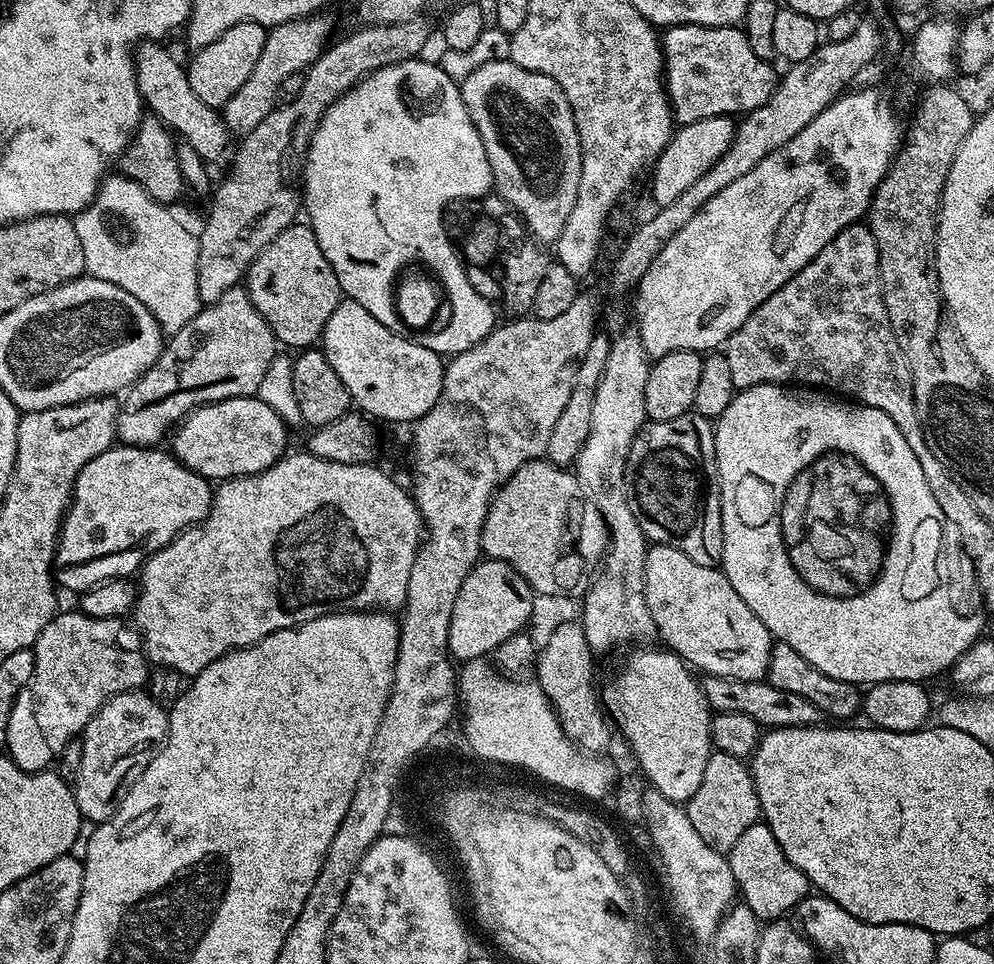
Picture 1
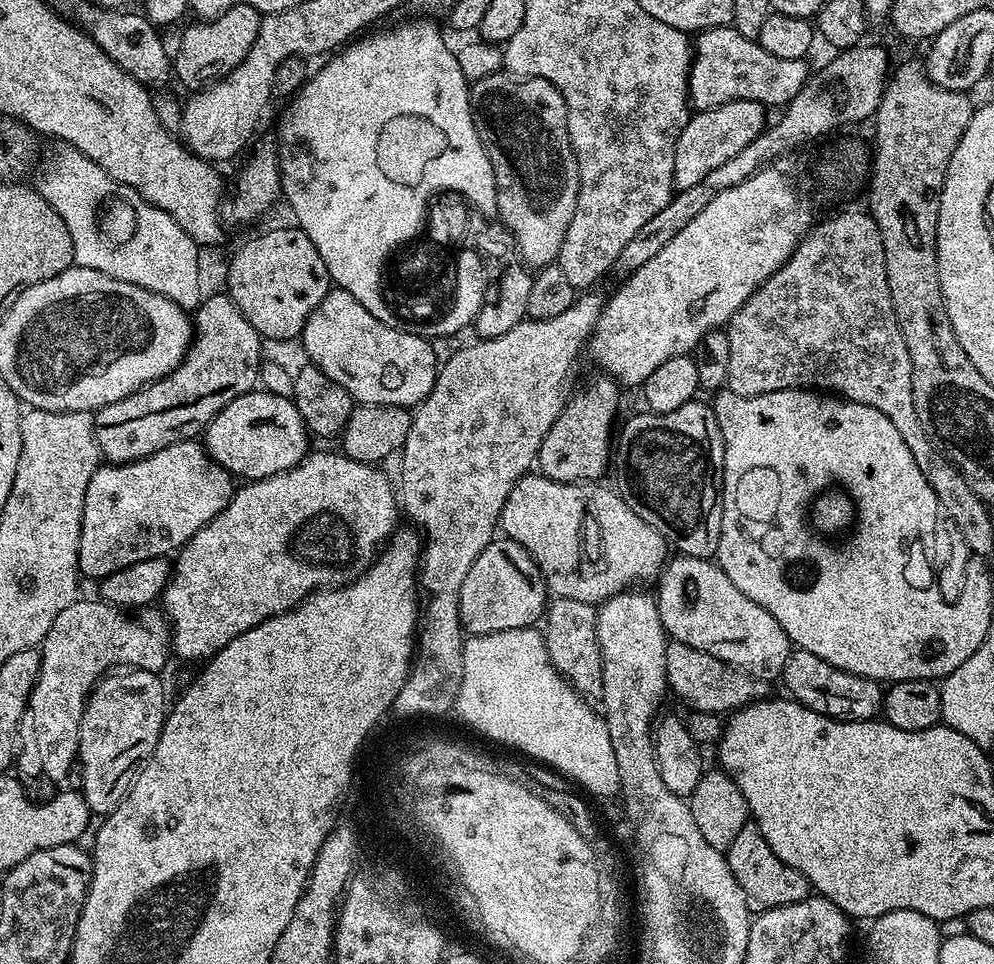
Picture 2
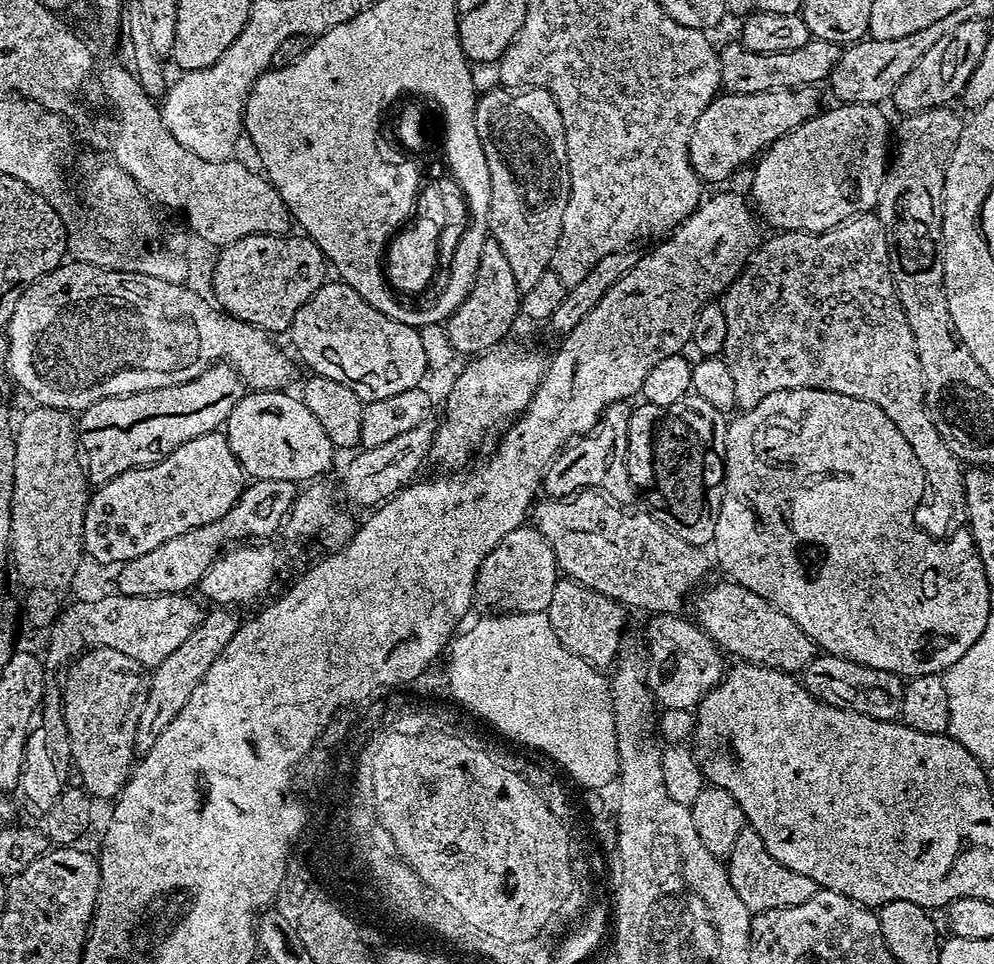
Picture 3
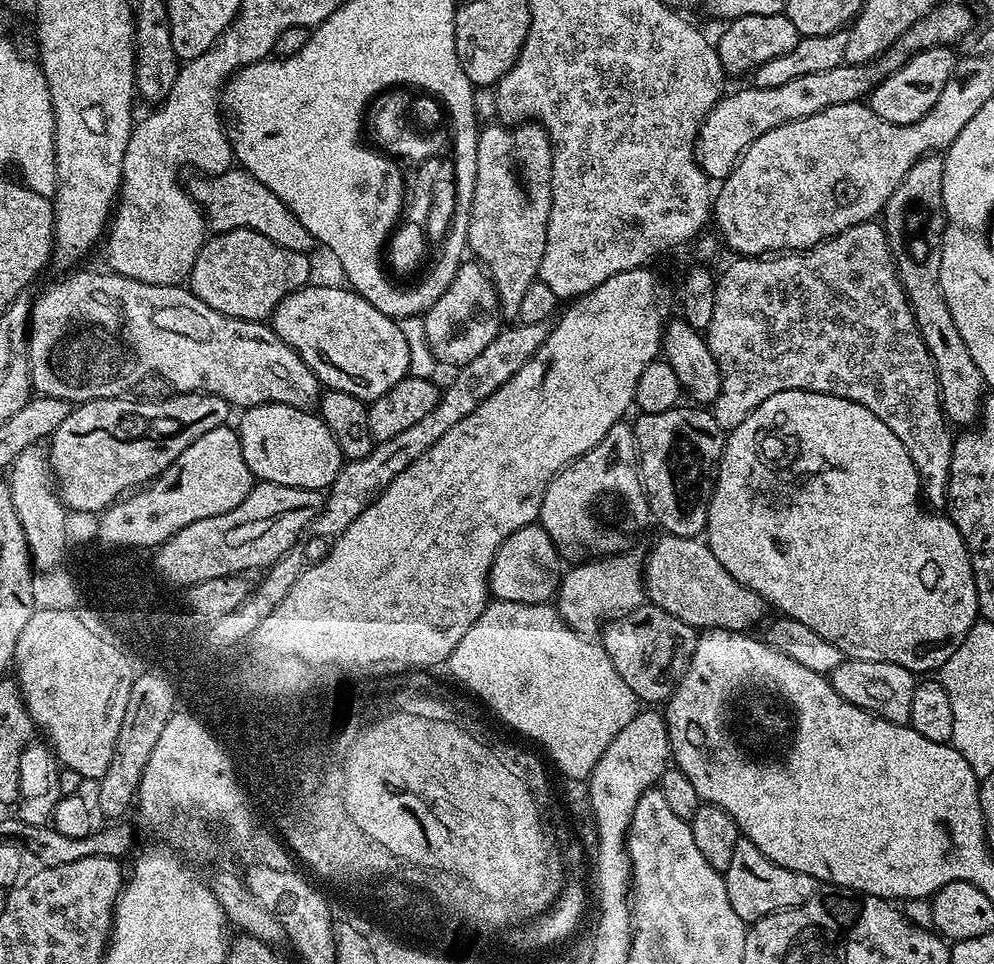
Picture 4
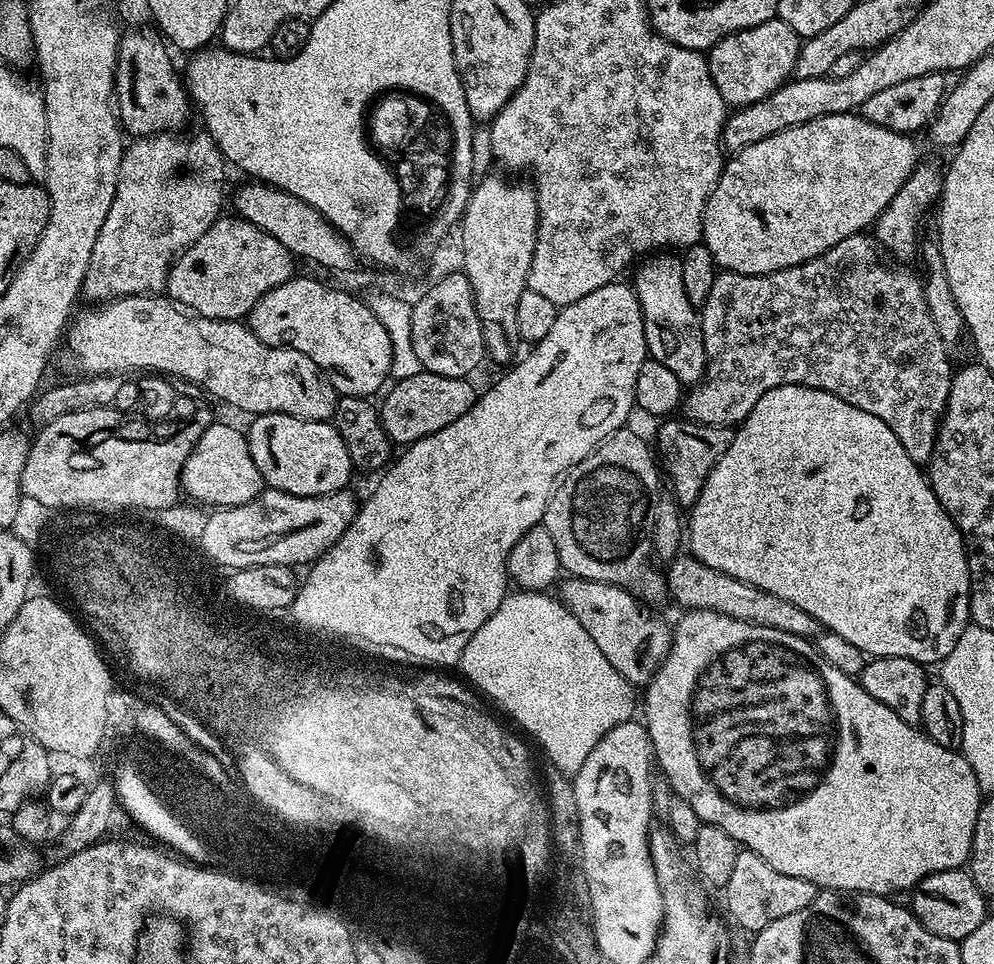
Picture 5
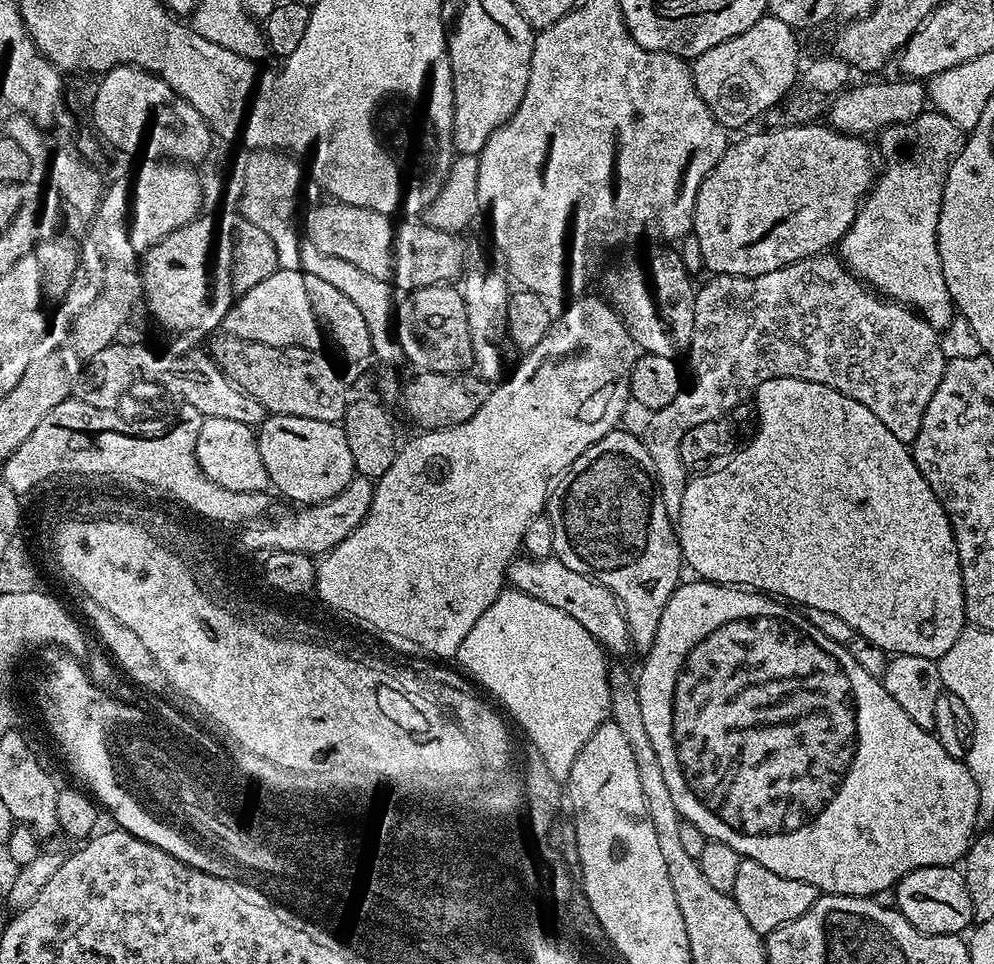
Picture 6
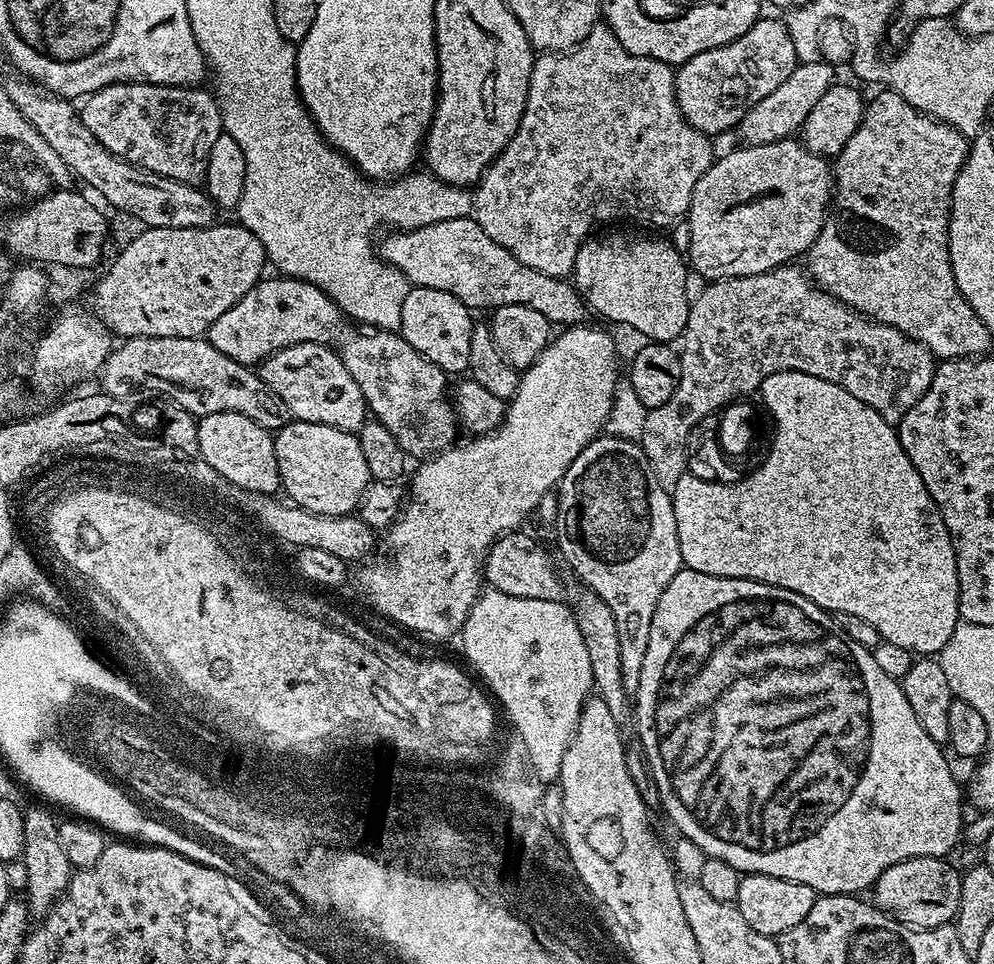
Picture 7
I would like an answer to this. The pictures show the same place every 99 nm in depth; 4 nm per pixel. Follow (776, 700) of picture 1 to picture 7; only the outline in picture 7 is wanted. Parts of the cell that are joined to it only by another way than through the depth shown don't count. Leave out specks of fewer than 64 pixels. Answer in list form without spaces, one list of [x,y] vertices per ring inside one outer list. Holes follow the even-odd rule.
[[[524,530],[507,532],[492,543],[492,551],[488,553],[484,567],[482,569],[483,579],[489,589],[510,594],[514,598],[538,598],[539,600],[560,600],[563,597],[564,584],[560,581],[560,576],[556,573],[556,568],[552,565],[552,556],[535,540],[532,536],[527,536]]]

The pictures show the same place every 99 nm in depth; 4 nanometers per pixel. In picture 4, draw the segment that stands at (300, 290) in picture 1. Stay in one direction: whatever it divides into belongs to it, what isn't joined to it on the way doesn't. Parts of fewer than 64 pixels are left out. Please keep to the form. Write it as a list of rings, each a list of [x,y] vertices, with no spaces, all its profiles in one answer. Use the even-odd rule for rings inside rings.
[[[235,228],[229,232],[209,235],[205,239],[186,284],[199,300],[206,302],[206,306],[210,306],[210,310],[218,310],[222,314],[239,320],[264,322],[271,317],[278,302],[282,302],[282,298],[286,298],[286,294],[305,287],[313,279],[312,264],[308,259],[309,257],[305,253],[298,250],[286,250],[286,246],[278,246],[278,242],[270,242],[270,238],[266,238],[254,230]]]

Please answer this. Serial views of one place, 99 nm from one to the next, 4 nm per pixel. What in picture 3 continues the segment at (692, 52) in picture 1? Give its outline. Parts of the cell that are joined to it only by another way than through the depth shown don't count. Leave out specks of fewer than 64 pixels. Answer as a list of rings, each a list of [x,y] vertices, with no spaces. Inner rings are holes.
[[[809,39],[806,46],[785,52],[749,52],[739,42],[719,49],[720,82],[725,93],[762,94],[783,88],[820,86],[829,79],[842,53],[841,45],[825,40]]]

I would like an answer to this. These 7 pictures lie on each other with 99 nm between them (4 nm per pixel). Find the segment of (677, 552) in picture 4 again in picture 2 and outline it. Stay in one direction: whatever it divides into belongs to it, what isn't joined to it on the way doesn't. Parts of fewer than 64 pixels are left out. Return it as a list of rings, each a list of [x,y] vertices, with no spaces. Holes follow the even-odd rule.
[[[525,474],[510,490],[500,511],[498,528],[507,539],[518,542],[534,558],[544,575],[544,587],[556,598],[574,598],[599,606],[619,592],[631,589],[639,580],[655,581],[670,556],[670,545],[654,526],[642,522],[619,491],[603,488],[600,482],[567,484],[543,474]]]

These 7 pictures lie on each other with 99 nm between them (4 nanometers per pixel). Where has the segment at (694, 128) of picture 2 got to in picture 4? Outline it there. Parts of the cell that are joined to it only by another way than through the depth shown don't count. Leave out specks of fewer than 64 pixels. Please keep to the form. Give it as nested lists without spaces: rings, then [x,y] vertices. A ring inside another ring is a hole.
[[[941,3],[926,18],[914,24],[898,42],[894,42],[884,55],[873,60],[871,64],[841,64],[834,70],[822,70],[819,74],[802,74],[802,78],[794,78],[794,82],[786,82],[786,86],[773,88],[757,88],[747,86],[741,92],[729,91],[710,110],[700,127],[700,135],[696,137],[696,154],[700,169],[708,176],[709,181],[722,182],[736,168],[746,149],[766,130],[774,130],[774,126],[782,126],[786,122],[794,122],[802,118],[810,118],[830,106],[842,106],[863,101],[875,86],[882,84],[892,73],[900,70],[916,53],[929,48],[947,48],[956,46],[972,32],[972,12],[964,4]]]

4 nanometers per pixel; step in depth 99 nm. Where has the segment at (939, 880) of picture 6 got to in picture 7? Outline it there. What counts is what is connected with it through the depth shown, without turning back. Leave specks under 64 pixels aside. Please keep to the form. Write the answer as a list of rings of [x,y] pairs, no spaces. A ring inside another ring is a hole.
[[[919,856],[888,867],[872,887],[873,903],[892,919],[913,928],[939,928],[956,917],[961,898],[961,873],[947,859],[939,856]]]

